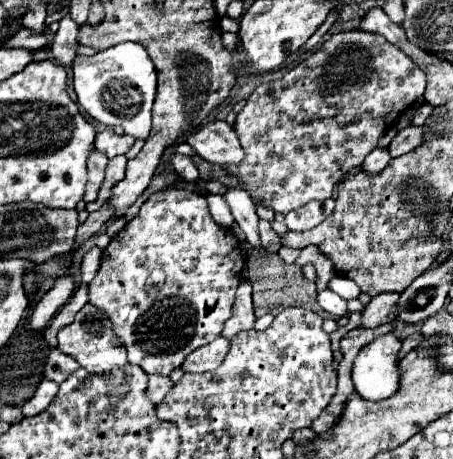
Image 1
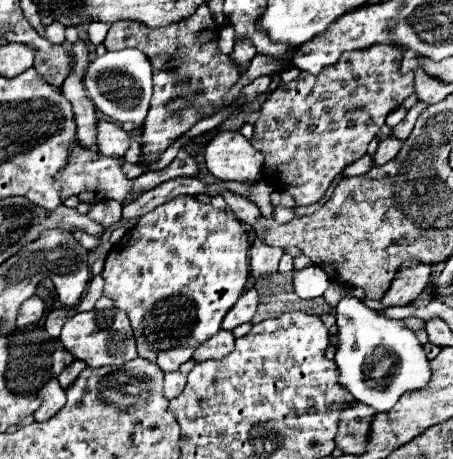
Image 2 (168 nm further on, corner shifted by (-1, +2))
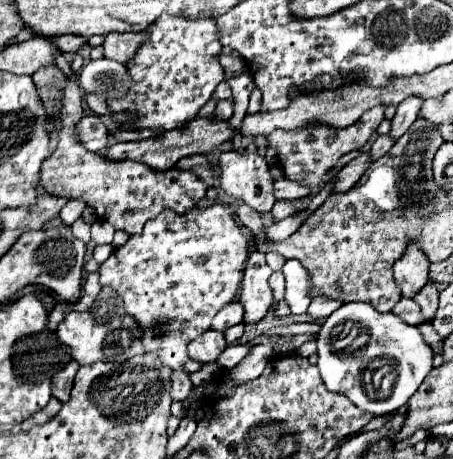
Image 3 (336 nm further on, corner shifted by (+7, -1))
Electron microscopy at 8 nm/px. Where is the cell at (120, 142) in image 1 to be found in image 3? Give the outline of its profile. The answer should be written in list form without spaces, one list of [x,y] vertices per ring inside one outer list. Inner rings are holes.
[[[94,114],[80,118],[76,136],[78,136],[76,140],[80,140],[86,146],[86,150],[96,152],[96,154],[102,154],[108,146],[108,130],[102,124],[102,120]]]

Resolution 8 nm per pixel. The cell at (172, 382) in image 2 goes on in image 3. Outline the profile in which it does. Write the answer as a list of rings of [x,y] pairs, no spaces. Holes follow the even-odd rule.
[[[176,370],[176,372],[172,374],[170,396],[172,396],[174,400],[184,400],[184,398],[188,398],[188,394],[192,392],[192,388],[194,388],[194,384],[192,384],[192,380],[190,380],[190,374],[186,374],[184,370]]]

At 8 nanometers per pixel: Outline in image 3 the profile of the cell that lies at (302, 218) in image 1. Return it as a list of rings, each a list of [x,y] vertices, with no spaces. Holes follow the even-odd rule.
[[[238,152],[220,154],[220,186],[226,194],[242,198],[248,206],[260,214],[270,212],[276,202],[272,194],[272,174],[268,162],[248,152],[246,156]]]

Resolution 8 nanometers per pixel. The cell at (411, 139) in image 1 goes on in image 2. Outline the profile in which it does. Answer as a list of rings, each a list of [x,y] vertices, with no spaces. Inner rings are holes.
[[[386,137],[386,139],[382,139],[378,151],[374,153],[374,161],[376,161],[376,165],[384,165],[384,163],[392,161],[392,159],[398,155],[402,143],[404,143],[404,141],[398,139],[398,137]]]

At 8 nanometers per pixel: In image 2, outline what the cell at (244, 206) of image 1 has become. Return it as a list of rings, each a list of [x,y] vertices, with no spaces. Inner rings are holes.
[[[256,237],[252,247],[250,247],[250,269],[252,269],[252,275],[254,277],[262,277],[262,275],[276,273],[282,253],[284,253],[282,249],[268,247],[260,237]]]

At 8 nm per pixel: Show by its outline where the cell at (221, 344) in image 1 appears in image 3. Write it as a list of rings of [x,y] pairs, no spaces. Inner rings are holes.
[[[206,330],[204,334],[200,334],[200,338],[194,338],[188,344],[188,354],[192,360],[206,364],[206,362],[216,362],[216,358],[222,354],[224,348],[226,348],[224,334]]]

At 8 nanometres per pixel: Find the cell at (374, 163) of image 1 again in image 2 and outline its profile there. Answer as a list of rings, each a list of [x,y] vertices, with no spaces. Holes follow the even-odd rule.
[[[364,155],[362,159],[358,159],[358,161],[354,161],[352,165],[348,165],[348,167],[344,169],[344,175],[346,175],[346,177],[360,175],[360,173],[368,171],[370,167],[374,167],[374,163],[372,163],[372,155]]]

